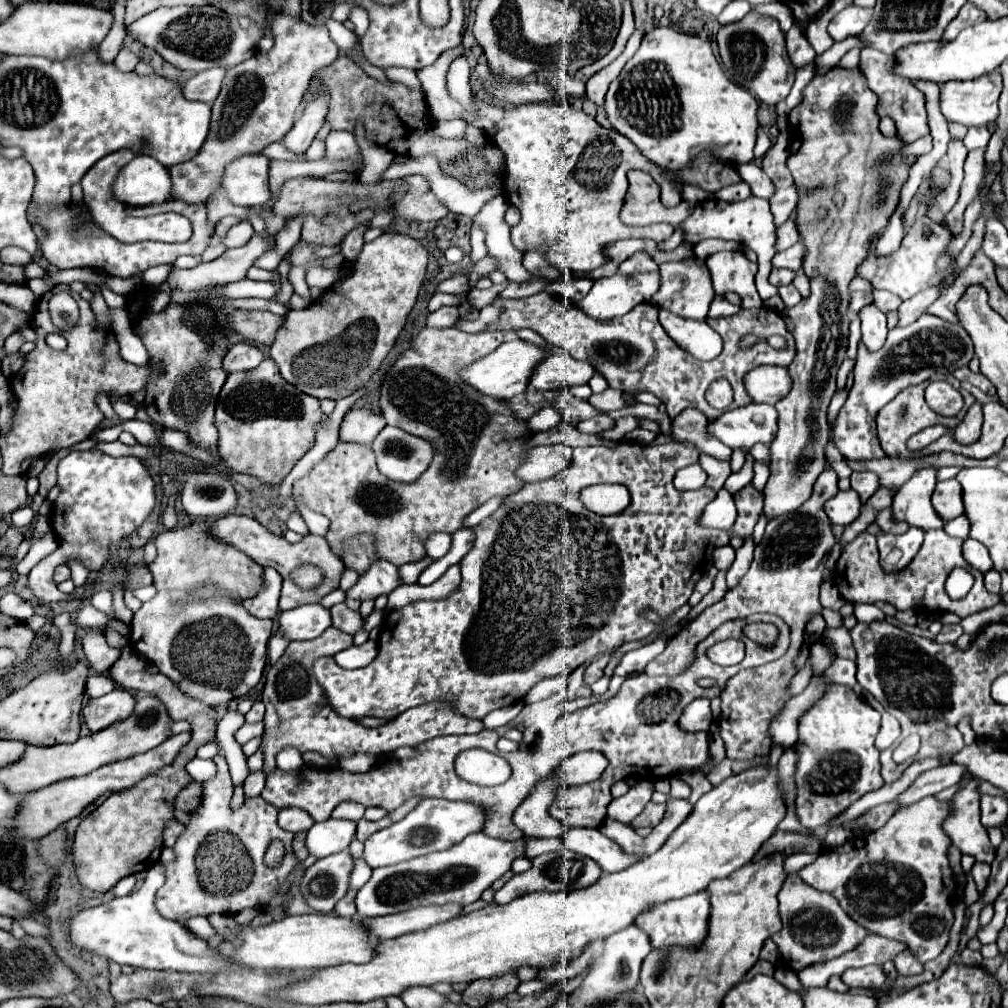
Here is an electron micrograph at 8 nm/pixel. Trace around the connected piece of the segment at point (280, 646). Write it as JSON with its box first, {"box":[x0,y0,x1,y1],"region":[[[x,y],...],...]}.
{"box":[269,630,289,664],"region":[[[277,630],[277,632],[269,638],[269,664],[277,662],[277,658],[283,654],[283,650],[287,648],[287,644],[289,644],[289,640],[287,640],[287,636],[281,634],[281,630]]]}

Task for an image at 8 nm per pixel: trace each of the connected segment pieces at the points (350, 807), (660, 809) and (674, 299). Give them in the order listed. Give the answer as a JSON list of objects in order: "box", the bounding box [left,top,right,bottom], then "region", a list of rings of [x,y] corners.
[{"box":[333,802,365,820],"region":[[[341,802],[335,810],[333,810],[333,818],[347,818],[347,820],[361,820],[363,818],[363,812],[365,808],[357,802]]]},{"box":[629,802,665,830],"region":[[[649,802],[647,808],[643,810],[643,814],[639,814],[629,826],[633,830],[645,828],[645,826],[657,826],[659,820],[663,818],[663,812],[665,812],[665,804],[653,804],[653,802]]]},{"box":[651,260,715,320],"region":[[[683,260],[683,262],[667,262],[659,266],[661,272],[661,288],[657,294],[653,294],[651,304],[655,304],[661,310],[669,310],[677,316],[683,318],[693,318],[693,320],[705,320],[709,312],[709,304],[715,296],[713,286],[711,286],[711,276],[703,260]]]}]

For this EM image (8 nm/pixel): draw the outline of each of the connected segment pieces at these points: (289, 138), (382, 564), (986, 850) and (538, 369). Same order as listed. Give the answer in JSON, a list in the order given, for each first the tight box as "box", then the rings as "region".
[{"box":[283,90,327,154],"region":[[[321,90],[303,110],[303,114],[299,116],[299,120],[295,122],[295,126],[287,132],[287,136],[283,138],[285,148],[291,154],[305,154],[305,150],[311,146],[313,138],[317,136],[319,128],[325,122],[325,114],[327,114],[327,92]]]},{"box":[347,560,399,600],"region":[[[377,560],[367,568],[367,572],[359,576],[355,586],[347,590],[347,596],[355,600],[377,598],[379,594],[393,592],[397,586],[399,586],[397,566],[387,560]]]},{"box":[945,774,997,864],"region":[[[969,774],[963,776],[961,782],[961,790],[953,796],[953,814],[945,820],[945,832],[951,838],[951,844],[957,846],[963,854],[971,854],[977,862],[985,862],[991,864],[995,860],[995,852],[997,848],[991,846],[989,836],[985,826],[979,822],[979,792],[977,792],[977,780],[971,780]]]},{"box":[529,352,595,390],"region":[[[567,352],[545,356],[533,370],[529,386],[537,390],[557,390],[571,388],[577,384],[587,384],[595,374],[595,368],[589,362],[571,358]]]}]

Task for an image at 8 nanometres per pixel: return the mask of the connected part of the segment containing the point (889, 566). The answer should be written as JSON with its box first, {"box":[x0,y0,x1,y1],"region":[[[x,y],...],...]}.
{"box":[877,528,925,574],"region":[[[909,528],[903,536],[893,536],[887,532],[877,536],[877,544],[881,552],[881,560],[879,560],[881,568],[887,574],[903,570],[913,560],[913,556],[919,552],[923,534],[925,532],[919,528]]]}

